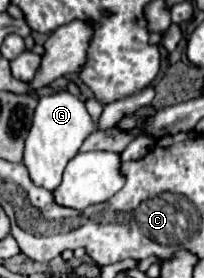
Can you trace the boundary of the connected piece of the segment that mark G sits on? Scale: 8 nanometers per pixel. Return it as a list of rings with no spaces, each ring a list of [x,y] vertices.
[[[51,90],[41,94],[37,108],[33,112],[31,130],[25,140],[25,156],[23,156],[23,164],[27,166],[31,180],[37,186],[55,190],[61,182],[61,174],[67,162],[79,152],[79,146],[93,130],[95,124],[89,112],[85,110],[85,104],[77,96],[73,96],[67,90]]]

